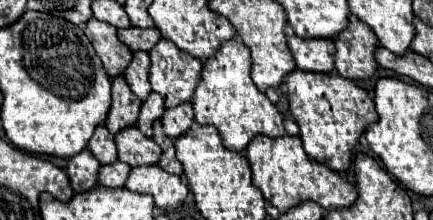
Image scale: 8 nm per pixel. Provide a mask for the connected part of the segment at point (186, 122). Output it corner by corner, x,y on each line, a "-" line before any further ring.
179,103
177,107
165,109
163,117
163,131
165,135
169,135
171,139
183,135
183,131
187,131
187,127
193,125
193,111
191,111
191,103

